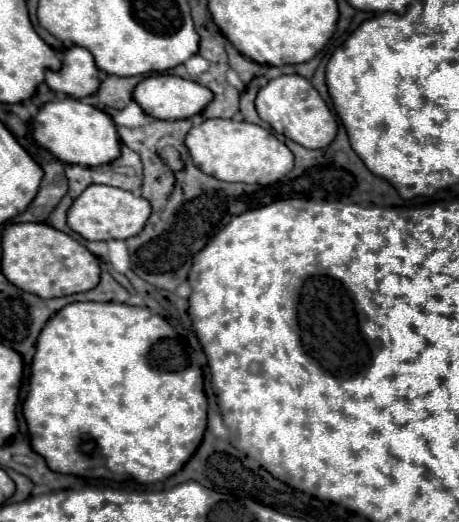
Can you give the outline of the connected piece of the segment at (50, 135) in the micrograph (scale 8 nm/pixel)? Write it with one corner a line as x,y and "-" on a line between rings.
66,97
62,101
46,103
38,115
30,123
32,137
44,149
48,149
54,157
64,163
84,165
84,167
98,167
114,161
120,157
120,139
116,133
116,125
112,117
98,107
86,105
78,99

